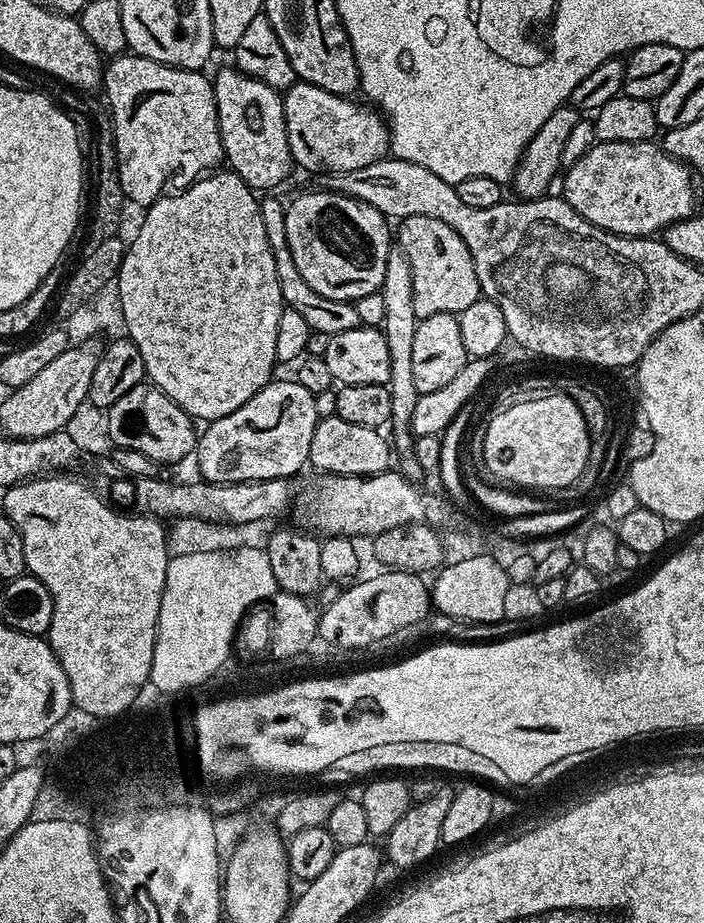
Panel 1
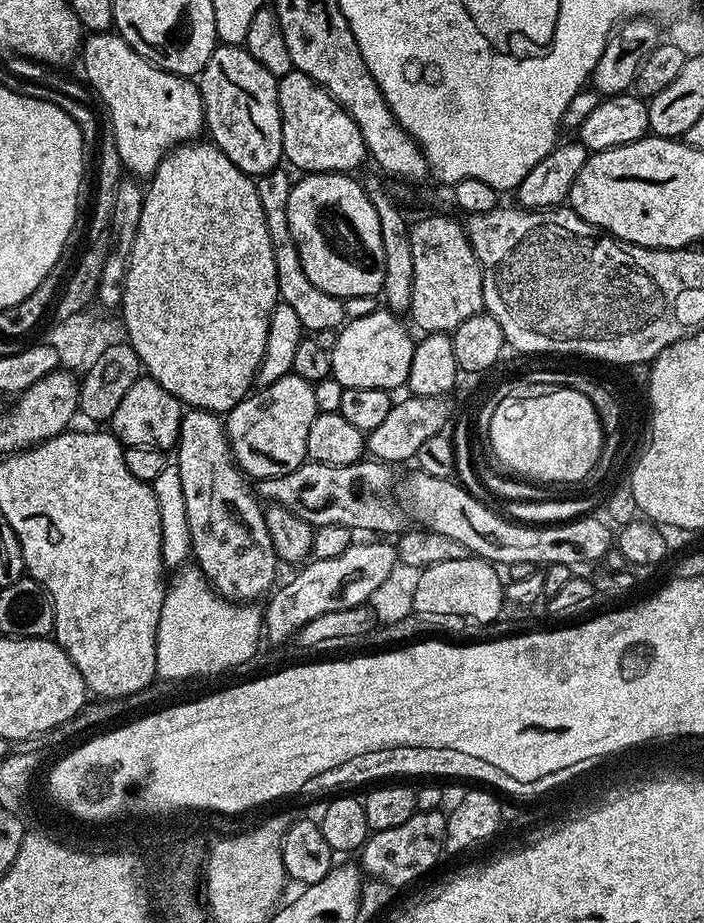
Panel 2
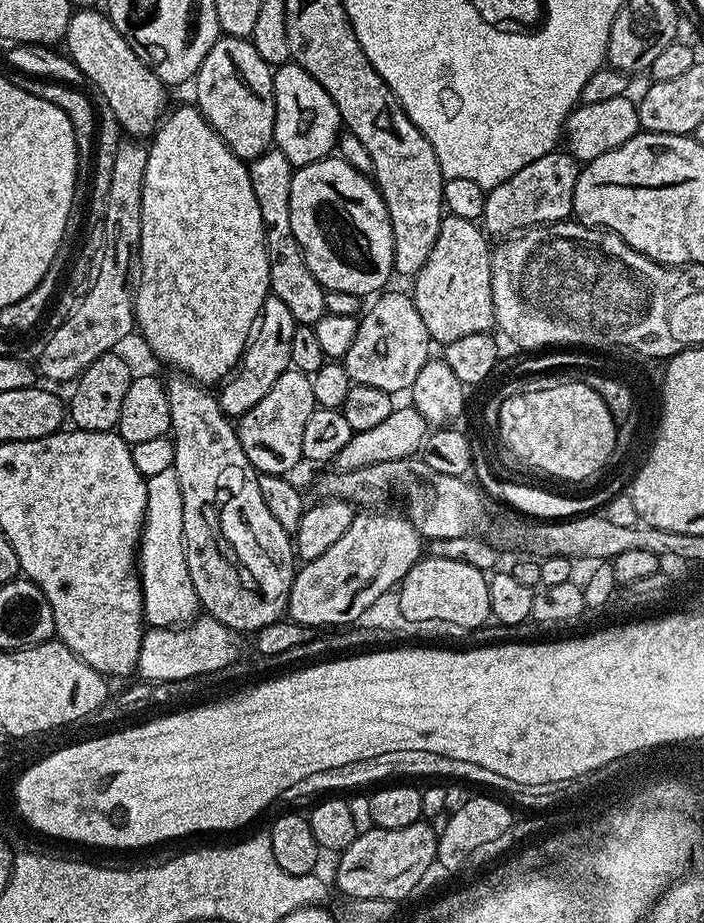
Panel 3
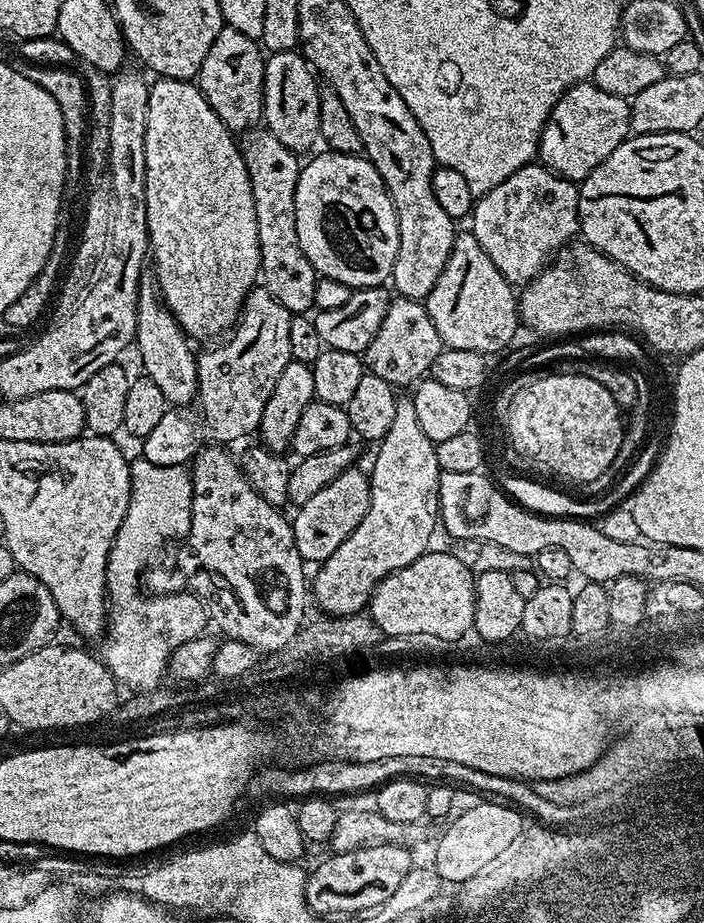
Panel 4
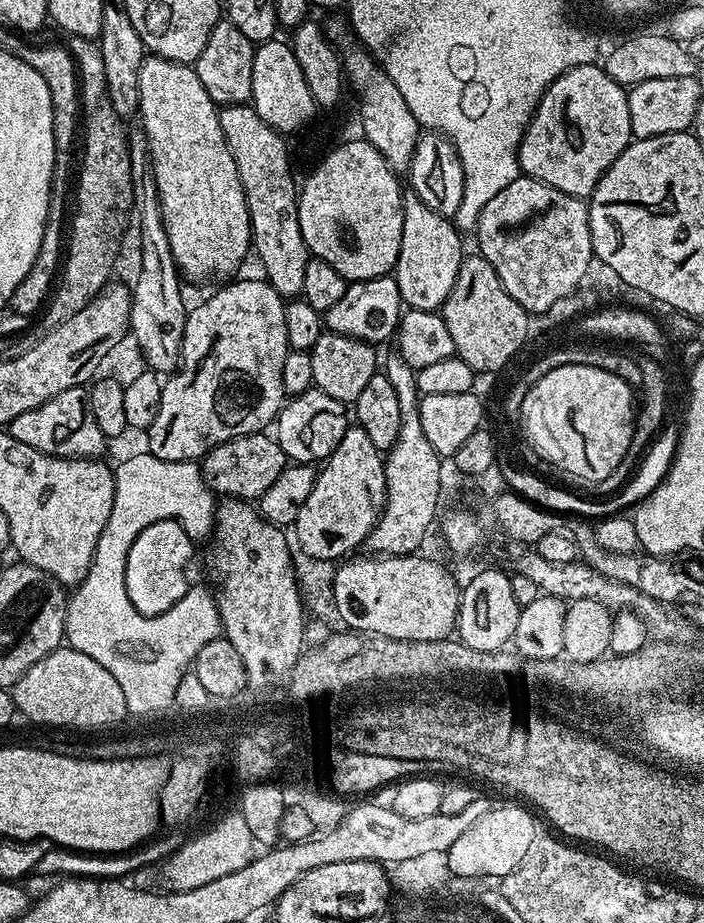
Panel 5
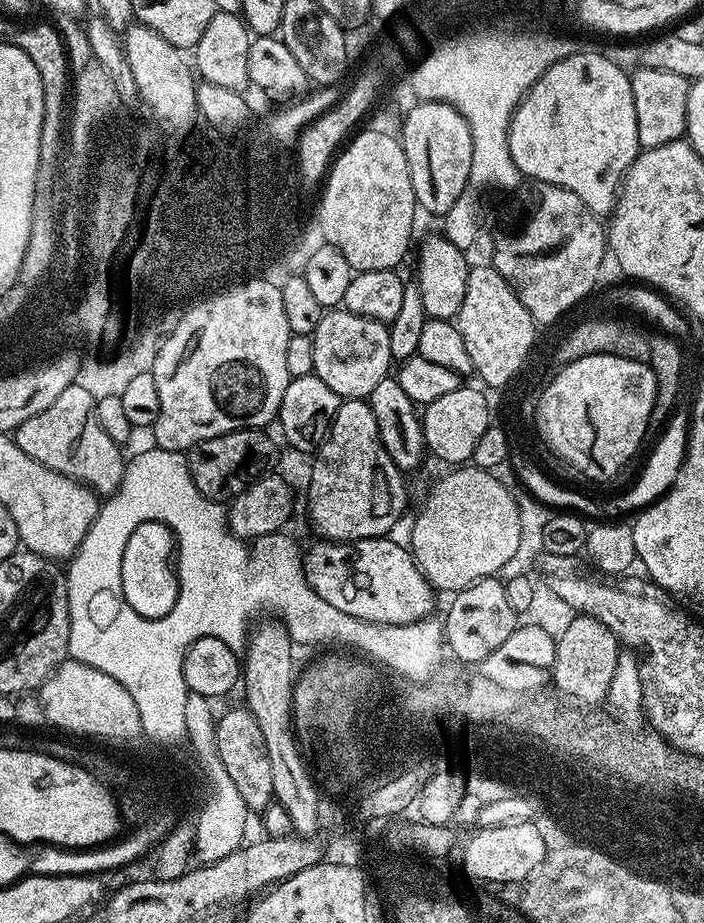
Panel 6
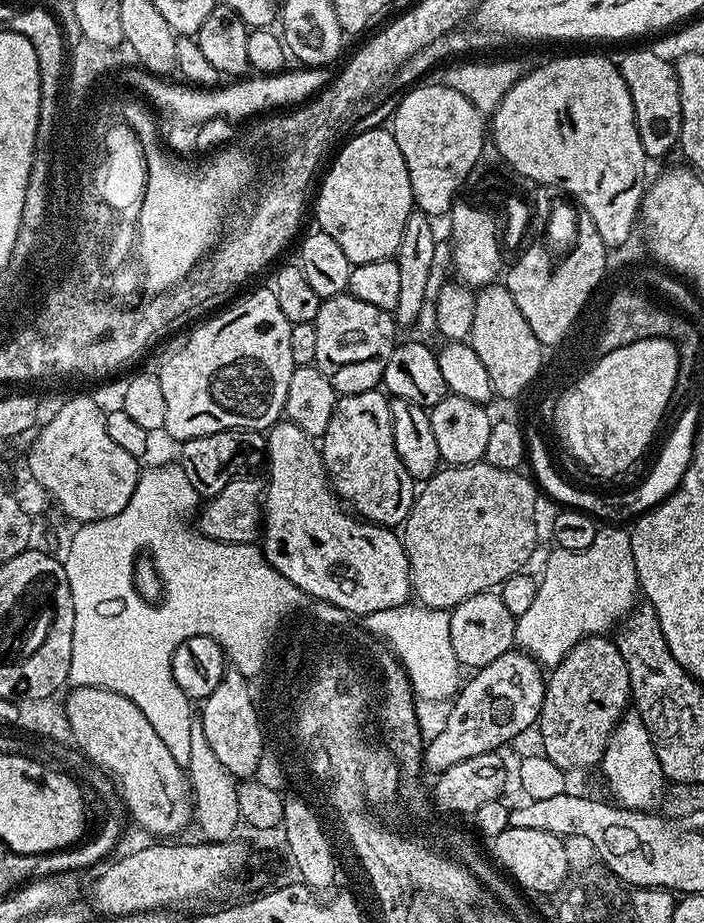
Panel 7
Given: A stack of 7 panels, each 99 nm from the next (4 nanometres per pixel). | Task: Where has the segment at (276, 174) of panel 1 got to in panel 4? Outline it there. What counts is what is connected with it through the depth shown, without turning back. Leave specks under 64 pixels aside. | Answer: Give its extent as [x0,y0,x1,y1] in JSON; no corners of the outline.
[198,26,265,134]

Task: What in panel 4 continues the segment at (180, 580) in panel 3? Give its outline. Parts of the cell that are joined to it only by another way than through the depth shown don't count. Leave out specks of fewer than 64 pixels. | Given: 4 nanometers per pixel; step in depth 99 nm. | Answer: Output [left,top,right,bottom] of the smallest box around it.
[104,458,209,693]

